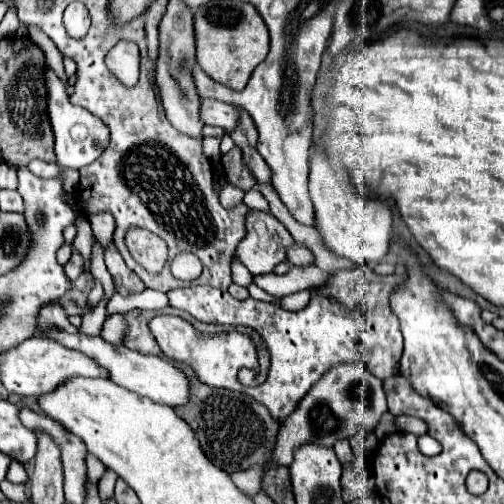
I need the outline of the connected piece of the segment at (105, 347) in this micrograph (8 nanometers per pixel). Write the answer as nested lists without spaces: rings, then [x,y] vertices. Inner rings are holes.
[[[39,326],[35,328],[35,336],[39,338],[49,338],[49,340],[55,340],[71,350],[79,350],[83,354],[87,354],[91,360],[99,362],[101,368],[105,368],[109,372],[109,378],[113,382],[117,382],[119,386],[139,394],[139,396],[145,396],[145,398],[151,398],[153,402],[159,402],[159,404],[167,404],[167,406],[181,406],[183,402],[187,402],[189,398],[189,382],[187,382],[187,376],[175,368],[169,360],[163,360],[159,356],[143,356],[135,350],[129,350],[127,346],[115,346],[111,342],[105,342],[101,336],[85,336],[81,332],[75,332],[75,334],[69,334],[61,328],[55,328],[55,326],[49,326],[45,330],[39,330]]]

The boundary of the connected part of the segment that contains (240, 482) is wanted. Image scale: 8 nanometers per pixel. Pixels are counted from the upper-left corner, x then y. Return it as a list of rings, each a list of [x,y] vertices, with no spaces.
[[[243,470],[243,472],[237,472],[231,476],[233,484],[245,494],[245,496],[255,496],[259,492],[259,486],[261,486],[261,472],[263,470]]]

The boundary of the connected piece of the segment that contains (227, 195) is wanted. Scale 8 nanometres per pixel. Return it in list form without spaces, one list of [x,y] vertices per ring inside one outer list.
[[[225,184],[223,190],[221,190],[221,194],[219,194],[219,198],[221,198],[221,204],[225,208],[233,208],[233,206],[237,206],[237,204],[243,202],[243,194],[245,194],[243,190],[239,190],[239,188],[231,186],[231,184]]]

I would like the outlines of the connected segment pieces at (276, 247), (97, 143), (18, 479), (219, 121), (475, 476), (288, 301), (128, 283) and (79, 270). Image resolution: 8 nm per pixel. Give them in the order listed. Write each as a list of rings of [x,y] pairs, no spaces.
[[[251,210],[245,218],[247,222],[247,234],[245,238],[239,242],[237,246],[237,256],[241,258],[241,262],[249,268],[249,272],[253,276],[257,274],[267,274],[267,272],[273,272],[273,268],[279,264],[279,262],[285,262],[287,260],[287,250],[289,246],[295,244],[293,236],[289,234],[289,230],[269,212],[261,212],[261,210]]]
[[[45,64],[43,76],[45,76],[45,88],[47,88],[47,116],[49,116],[53,134],[55,134],[57,164],[79,170],[91,164],[95,158],[99,158],[99,154],[103,152],[103,146],[107,146],[107,126],[103,126],[103,122],[95,118],[91,112],[83,110],[81,106],[73,106],[69,102],[65,84],[57,78],[51,66]]]
[[[13,460],[11,466],[9,466],[9,472],[7,472],[7,480],[9,482],[15,482],[15,484],[21,484],[21,482],[27,482],[27,474],[23,470],[23,464]]]
[[[205,98],[201,100],[201,108],[199,108],[201,120],[209,126],[221,126],[225,128],[225,132],[229,134],[235,128],[237,122],[237,110],[231,104],[219,102],[215,98]]]
[[[474,470],[466,478],[466,486],[470,493],[480,495],[488,488],[488,478],[482,472]]]
[[[301,290],[301,292],[295,292],[295,294],[283,296],[281,302],[279,302],[279,306],[283,310],[301,310],[307,302],[309,302],[309,292],[307,290]]]
[[[113,244],[105,250],[105,264],[107,264],[107,270],[113,276],[115,290],[121,296],[129,296],[129,294],[135,294],[135,292],[143,292],[145,290],[143,282],[125,266],[123,258],[119,256],[119,252],[115,250]]]
[[[73,254],[71,260],[65,264],[65,274],[71,278],[71,280],[77,280],[81,274],[83,274],[83,262],[81,262],[81,254]]]

